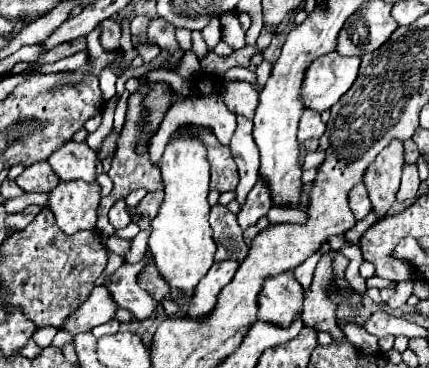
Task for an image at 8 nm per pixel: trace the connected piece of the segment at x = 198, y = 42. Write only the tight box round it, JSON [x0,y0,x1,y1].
[191,31,209,60]

